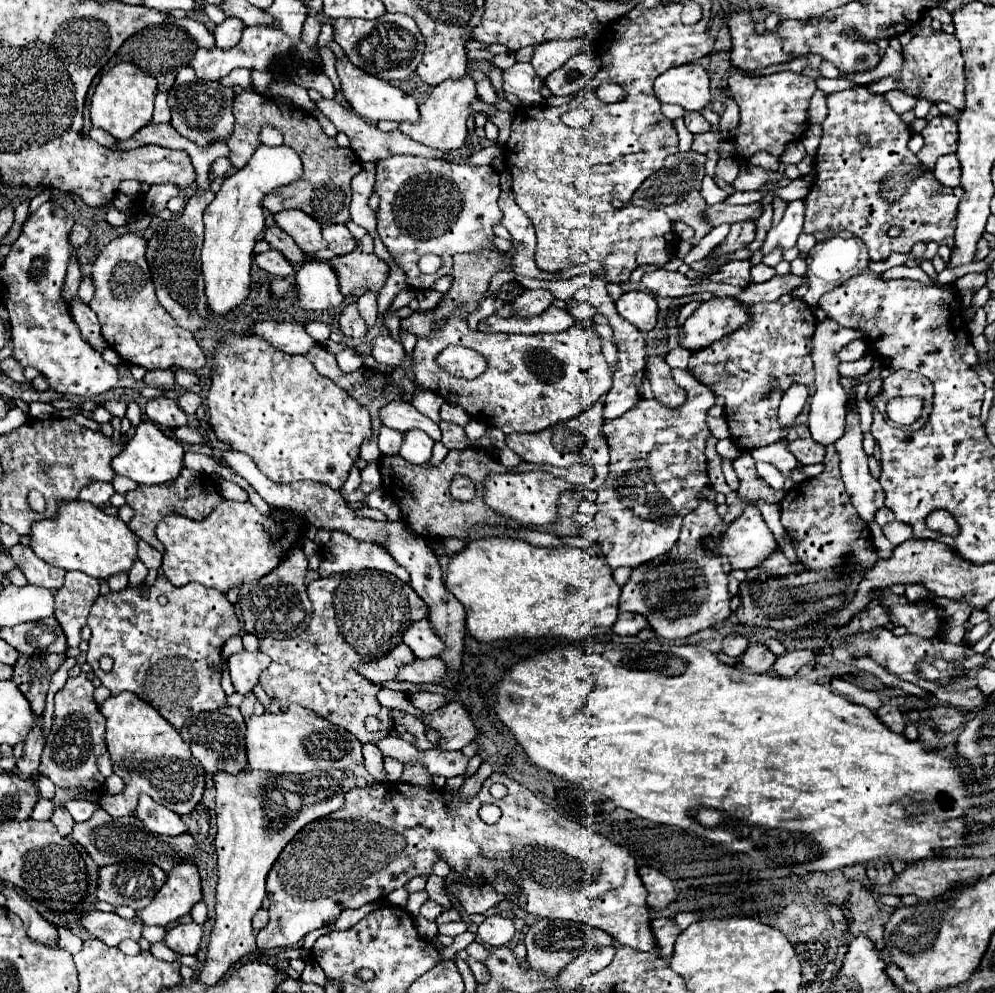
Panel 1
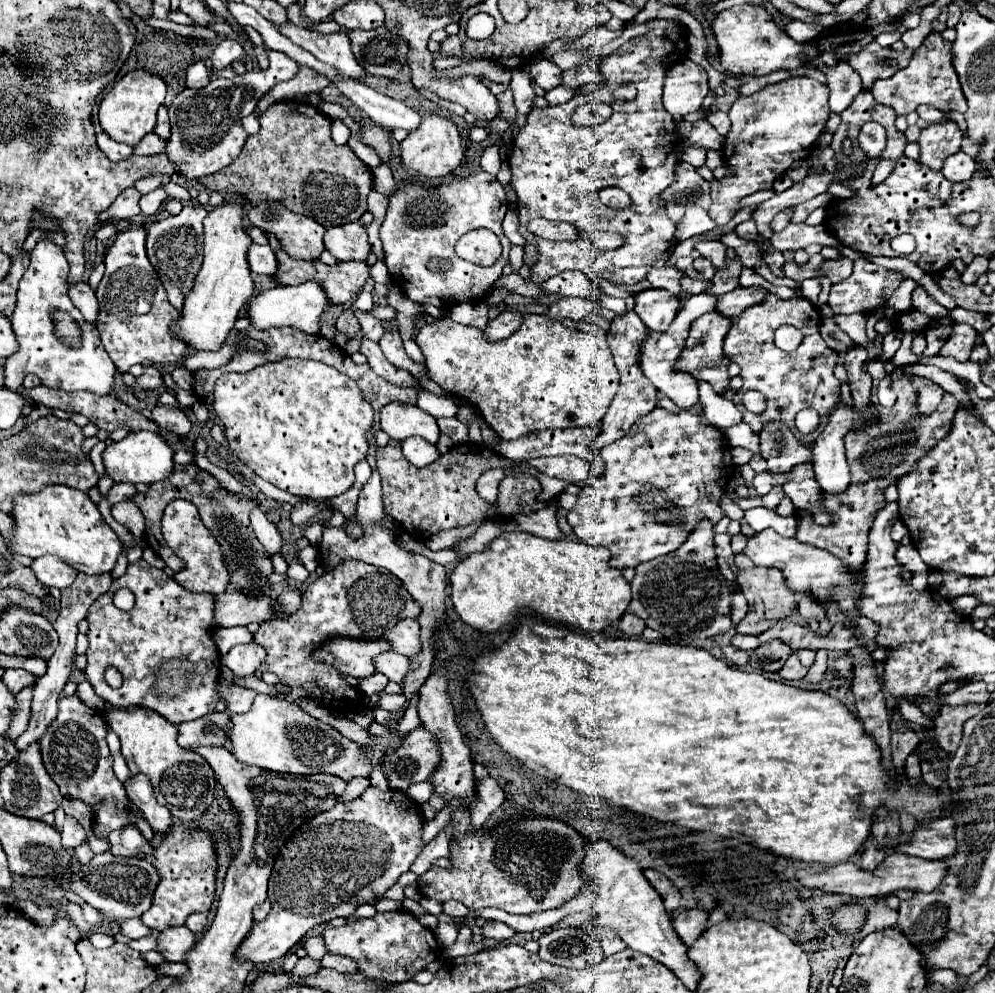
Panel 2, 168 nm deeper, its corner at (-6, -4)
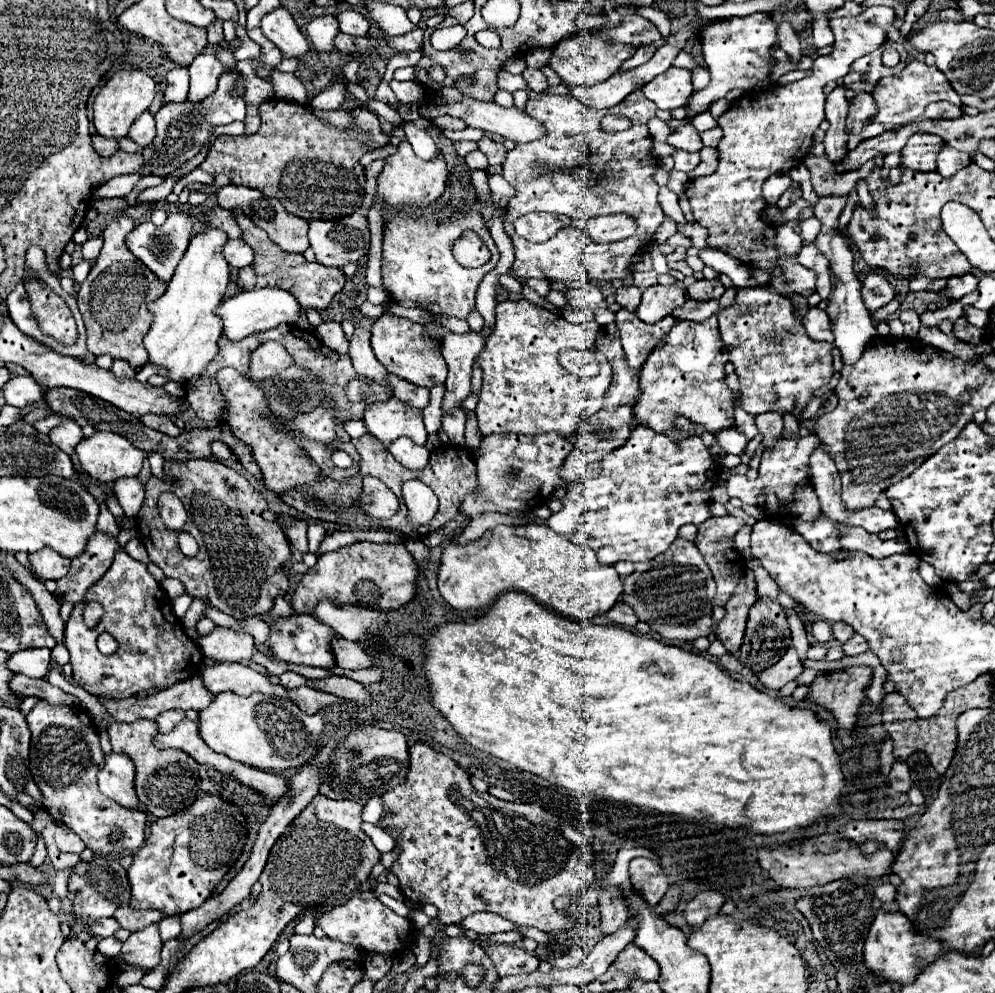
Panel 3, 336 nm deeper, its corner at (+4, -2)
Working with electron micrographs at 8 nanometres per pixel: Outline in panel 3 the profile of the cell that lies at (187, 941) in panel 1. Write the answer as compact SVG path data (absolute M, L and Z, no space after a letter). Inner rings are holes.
M152 924L140 932L130 934L130 938L122 944L118 960L124 964L136 964L152 970L160 962L160 950L162 950L162 940L158 924Z

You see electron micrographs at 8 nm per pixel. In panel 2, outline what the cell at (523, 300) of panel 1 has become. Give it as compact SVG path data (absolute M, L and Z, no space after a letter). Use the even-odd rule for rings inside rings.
M520 310L500 312L496 320L490 320L488 322L488 328L484 330L484 334L486 334L488 340L508 338L508 334L514 334L520 328L522 318L524 318L524 312L520 312Z

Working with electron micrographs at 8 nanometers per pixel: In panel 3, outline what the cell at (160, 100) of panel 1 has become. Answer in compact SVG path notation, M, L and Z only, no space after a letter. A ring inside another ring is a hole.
M144 112L136 118L136 122L132 124L130 132L128 132L128 138L134 140L138 146L148 146L152 140L154 140L154 134L156 134L156 128L154 128L154 118Z

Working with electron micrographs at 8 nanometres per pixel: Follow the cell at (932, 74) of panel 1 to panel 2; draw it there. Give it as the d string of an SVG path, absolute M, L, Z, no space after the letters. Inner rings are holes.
M930 32L922 46L912 54L912 60L906 68L902 68L900 72L896 72L892 78L888 80L878 80L872 86L872 94L876 98L876 102L890 106L896 110L896 114L910 114L916 110L916 106L920 104L930 104L942 112L948 110L958 110L958 112L966 112L966 98L962 92L962 86L958 82L958 74L952 66L952 44L948 40L944 40L940 36L940 32Z

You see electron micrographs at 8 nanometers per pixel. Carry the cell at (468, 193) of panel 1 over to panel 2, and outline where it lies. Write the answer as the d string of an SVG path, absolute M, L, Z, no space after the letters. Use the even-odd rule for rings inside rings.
M478 172L468 178L452 180L448 184L438 184L438 186L422 186L420 182L396 182L396 192L388 196L388 212L386 218L380 226L380 240L384 244L384 256L386 256L386 266L390 270L390 280L396 284L410 300L422 302L422 304L434 304L438 308L442 306L452 306L460 302L472 302L480 300L488 294L488 286L502 276L502 268L508 262L508 250L510 250L510 240L502 232L502 220L508 210L508 200L502 184L496 180L496 174L488 172ZM474 228L488 228L492 230L500 240L502 240L502 256L496 260L494 266L480 266L480 264L470 264L462 260L454 246L456 242L470 230ZM430 258L446 258L452 262L452 270L446 274L432 274L428 272L426 264Z

